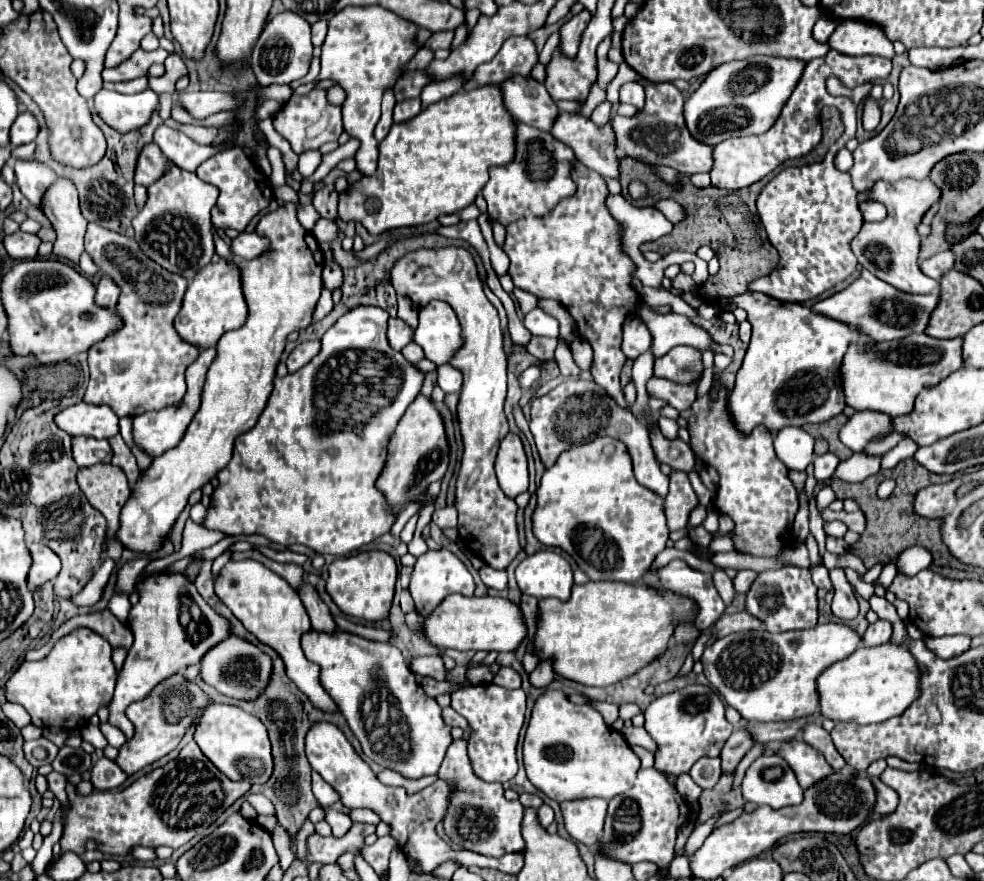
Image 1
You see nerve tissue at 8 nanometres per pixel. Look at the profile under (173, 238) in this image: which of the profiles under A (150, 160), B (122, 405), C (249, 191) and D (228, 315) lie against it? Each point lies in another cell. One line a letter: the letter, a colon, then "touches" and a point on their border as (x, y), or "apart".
A: touches (160, 175)
B: touches (157, 262)
C: touches (216, 199)
D: touches (198, 271)

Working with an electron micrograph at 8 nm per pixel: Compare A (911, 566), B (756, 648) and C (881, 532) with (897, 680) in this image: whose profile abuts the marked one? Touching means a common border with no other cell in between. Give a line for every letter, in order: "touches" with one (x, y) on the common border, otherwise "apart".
A: apart
B: touches (826, 669)
C: apart

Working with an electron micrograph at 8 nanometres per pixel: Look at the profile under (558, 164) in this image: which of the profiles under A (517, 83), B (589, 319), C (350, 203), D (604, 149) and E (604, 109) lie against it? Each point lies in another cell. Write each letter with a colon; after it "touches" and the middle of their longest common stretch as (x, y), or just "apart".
A: touches (532, 126)
B: touches (557, 206)
C: touches (506, 163)
D: touches (565, 144)
E: apart

